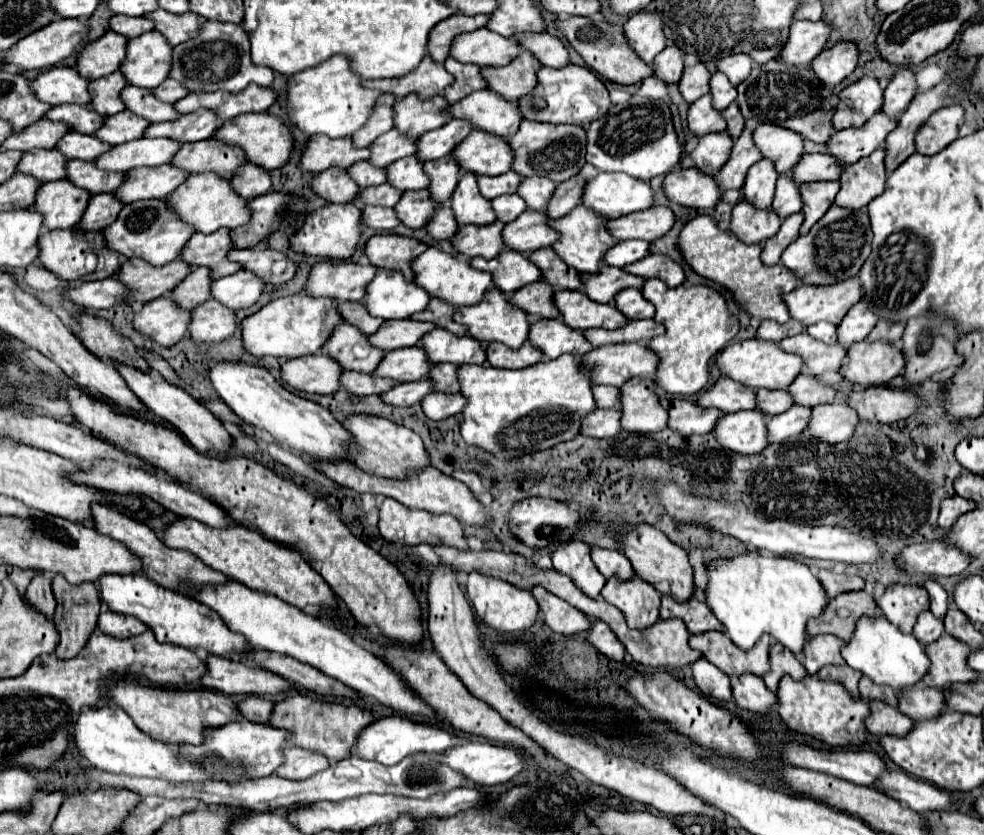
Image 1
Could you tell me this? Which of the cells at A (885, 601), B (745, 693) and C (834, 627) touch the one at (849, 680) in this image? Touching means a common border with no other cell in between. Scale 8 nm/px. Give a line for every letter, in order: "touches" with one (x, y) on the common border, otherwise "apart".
A: apart
B: apart
C: apart

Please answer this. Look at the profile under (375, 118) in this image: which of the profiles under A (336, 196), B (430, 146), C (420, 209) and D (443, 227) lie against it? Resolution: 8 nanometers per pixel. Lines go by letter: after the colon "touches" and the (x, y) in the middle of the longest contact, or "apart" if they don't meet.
A: apart
B: apart
C: apart
D: apart

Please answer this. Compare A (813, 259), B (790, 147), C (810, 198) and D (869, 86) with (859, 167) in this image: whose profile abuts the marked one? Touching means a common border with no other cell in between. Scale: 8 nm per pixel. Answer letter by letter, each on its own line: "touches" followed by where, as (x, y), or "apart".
A: touches (848, 208)
B: apart
C: touches (837, 192)
D: apart

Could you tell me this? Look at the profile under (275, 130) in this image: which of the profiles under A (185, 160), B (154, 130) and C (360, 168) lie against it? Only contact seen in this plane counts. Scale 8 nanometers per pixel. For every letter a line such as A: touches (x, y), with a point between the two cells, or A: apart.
A: touches (231, 145)
B: touches (216, 129)
C: apart

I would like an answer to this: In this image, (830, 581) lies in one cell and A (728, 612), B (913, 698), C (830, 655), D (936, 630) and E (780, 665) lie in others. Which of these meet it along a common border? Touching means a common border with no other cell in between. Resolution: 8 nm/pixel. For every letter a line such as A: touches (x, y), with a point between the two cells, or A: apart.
A: touches (822, 585)
B: apart
C: apart
D: apart
E: apart

